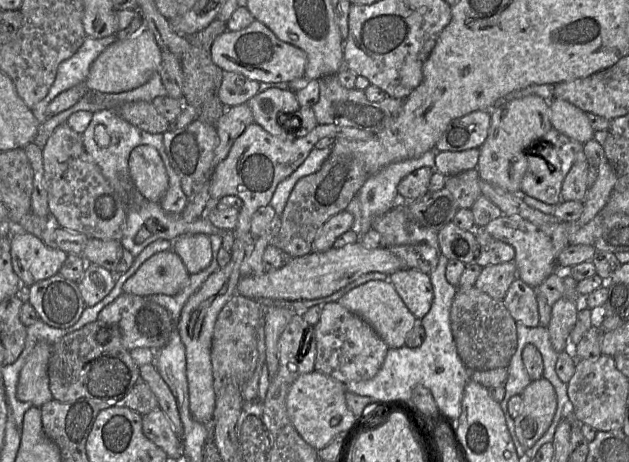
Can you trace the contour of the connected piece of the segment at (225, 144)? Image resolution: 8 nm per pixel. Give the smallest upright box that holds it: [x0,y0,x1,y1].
[213,103,254,170]

